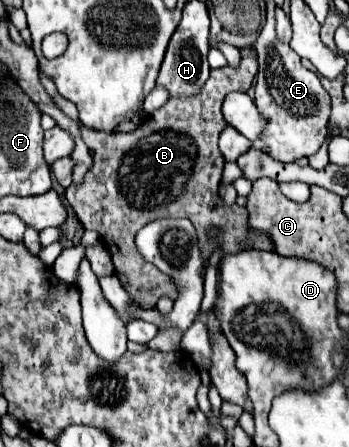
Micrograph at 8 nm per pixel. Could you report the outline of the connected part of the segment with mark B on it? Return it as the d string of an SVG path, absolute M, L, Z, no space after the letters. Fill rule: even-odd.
M241 48L239 66L223 66L211 70L209 80L195 98L171 98L153 114L149 114L133 132L109 134L95 132L81 124L77 118L77 108L57 94L51 78L39 74L39 80L51 100L65 112L71 120L81 126L81 138L89 150L93 150L93 166L85 176L81 186L71 184L65 198L72 207L85 230L95 230L111 248L111 258L117 276L123 280L125 292L137 302L137 306L151 310L161 296L175 298L175 286L159 272L151 262L147 262L137 246L135 232L157 220L157 218L189 218L197 230L199 246L205 260L215 246L223 246L227 252L239 252L237 240L251 234L248 225L248 212L236 203L226 206L221 202L217 188L221 180L221 170L225 158L217 146L219 134L227 128L221 114L221 104L229 92L249 90L253 78L257 76L257 60L253 48ZM211 230L221 234L211 236Z

